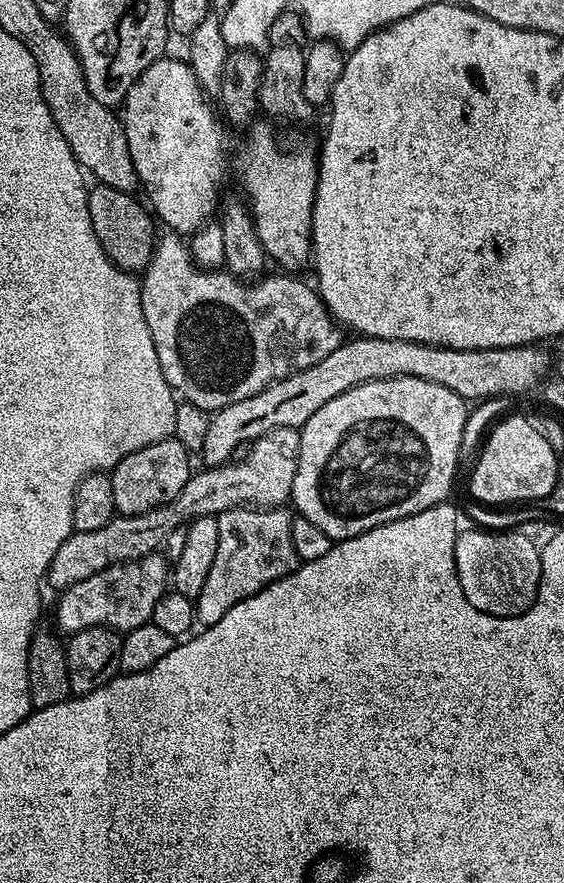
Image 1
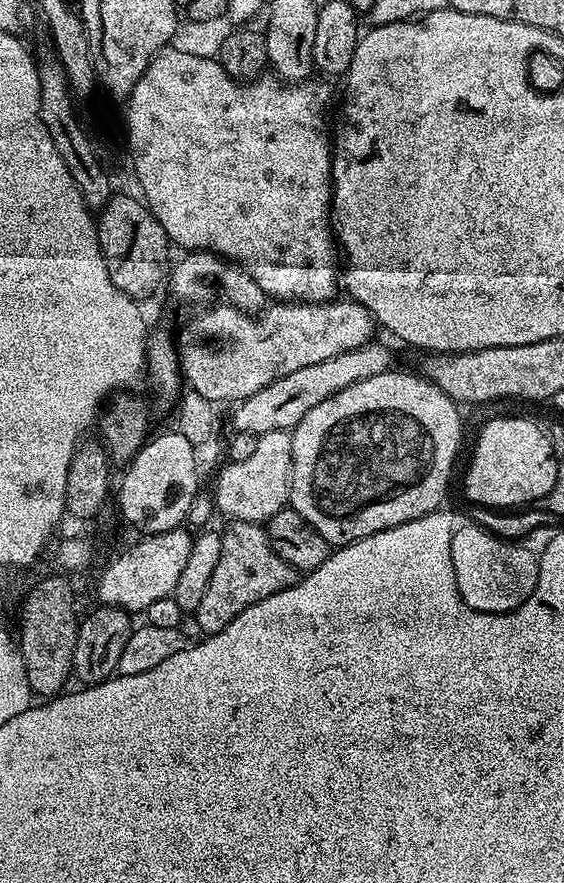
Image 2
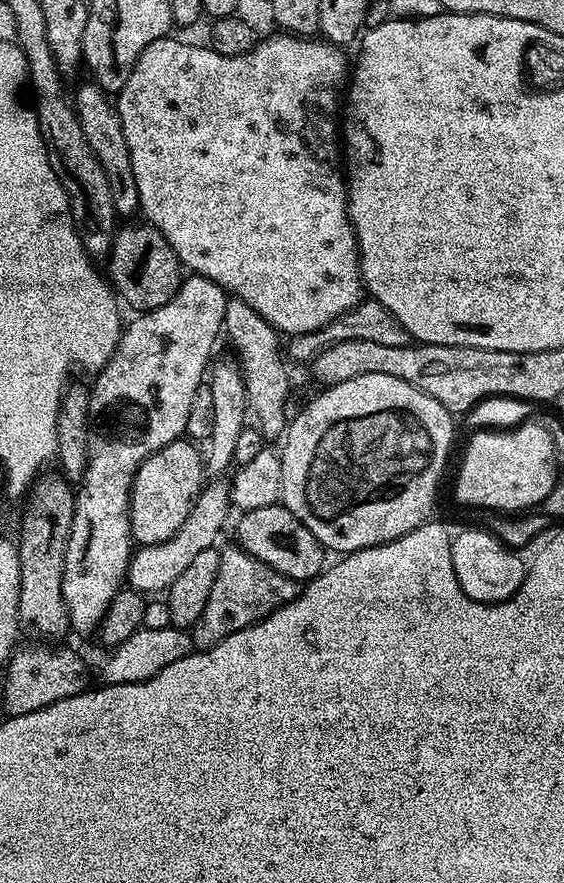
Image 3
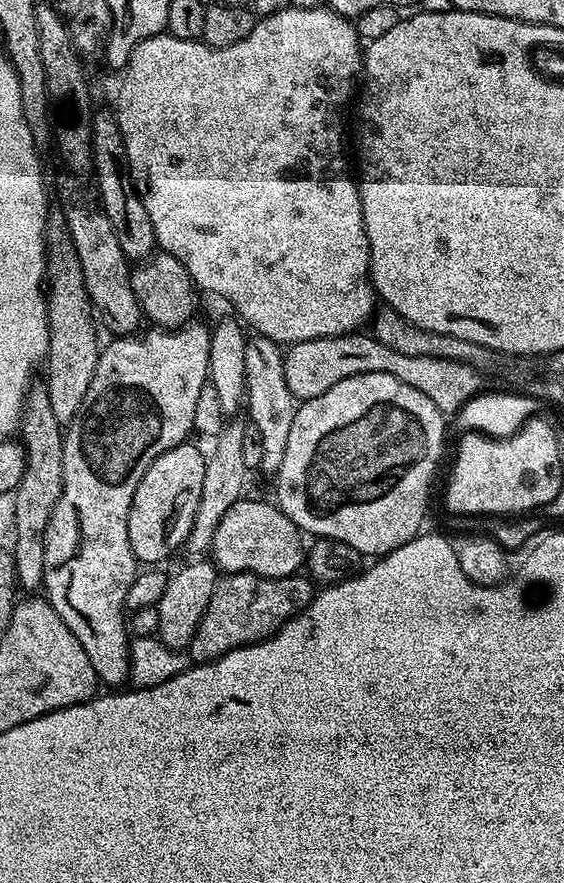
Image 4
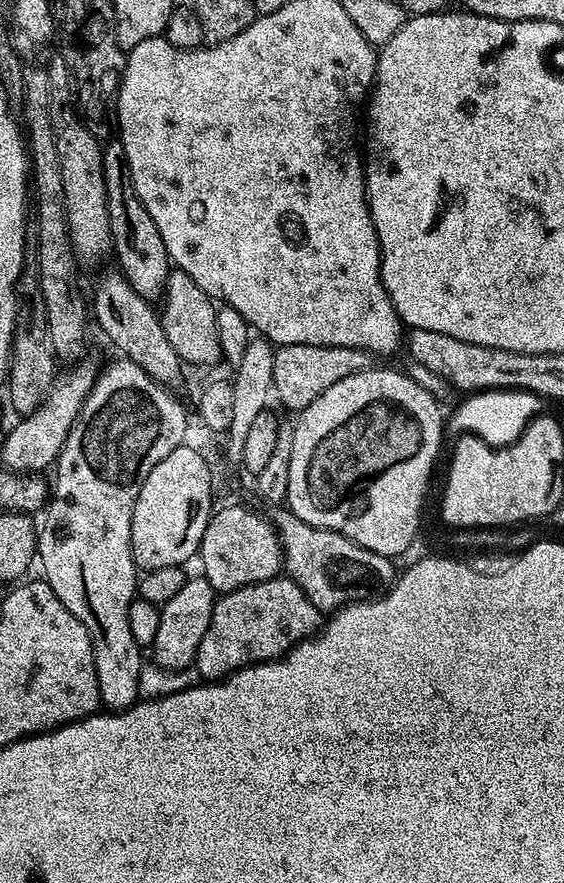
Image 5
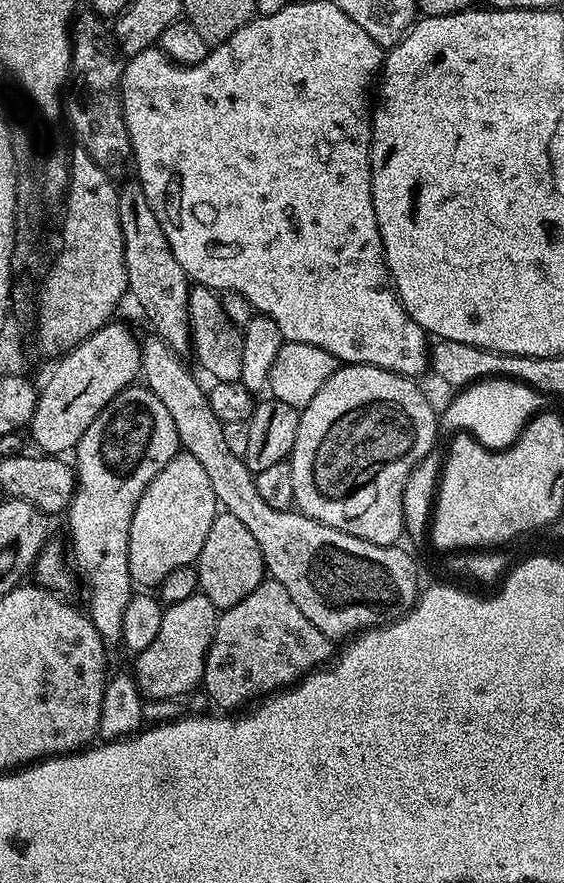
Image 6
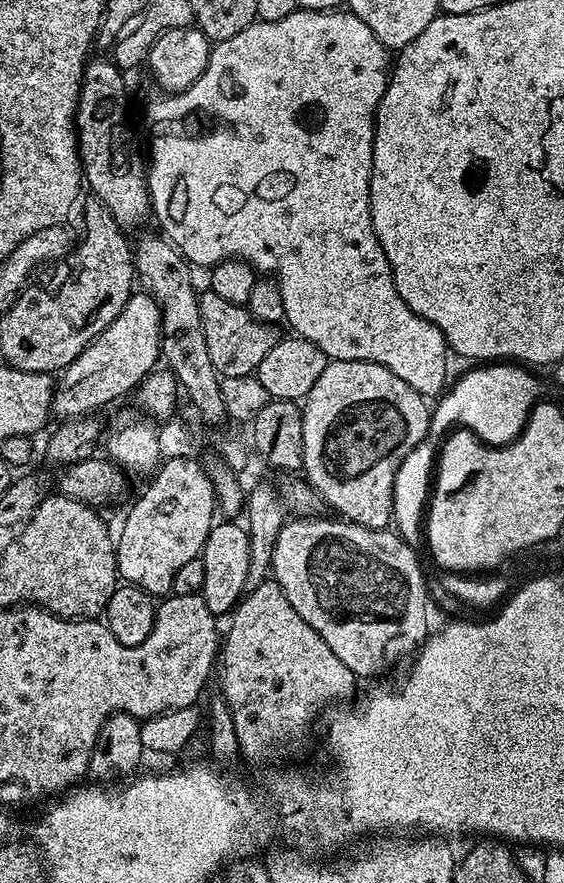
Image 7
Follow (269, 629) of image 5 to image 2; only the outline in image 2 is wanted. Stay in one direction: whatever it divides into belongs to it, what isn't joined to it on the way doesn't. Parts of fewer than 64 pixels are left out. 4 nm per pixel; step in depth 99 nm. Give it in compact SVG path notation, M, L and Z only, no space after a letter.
M232 520L228 529L222 532L222 554L218 558L218 566L214 566L214 574L210 578L210 586L206 586L206 594L202 594L202 602L198 602L194 613L196 624L201 633L211 634L220 632L246 606L254 606L262 598L270 598L270 594L278 594L290 586L294 586L298 579L298 569L290 566L270 546L268 533L259 523Z

